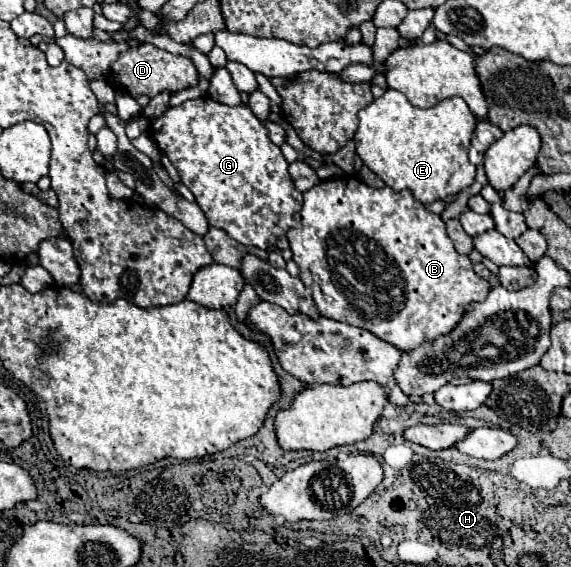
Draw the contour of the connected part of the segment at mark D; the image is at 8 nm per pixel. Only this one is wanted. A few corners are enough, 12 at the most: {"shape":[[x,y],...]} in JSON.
{"shape":[[152,44],[128,48],[108,82],[132,98],[198,84],[196,66]]}

